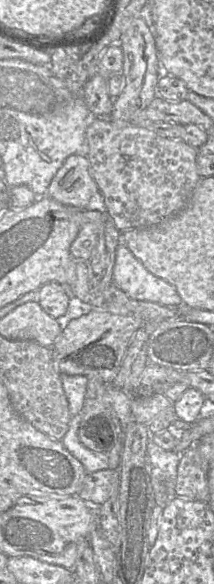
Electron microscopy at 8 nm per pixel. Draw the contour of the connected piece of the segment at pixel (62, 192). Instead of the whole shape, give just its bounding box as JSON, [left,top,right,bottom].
[46,154,98,209]

